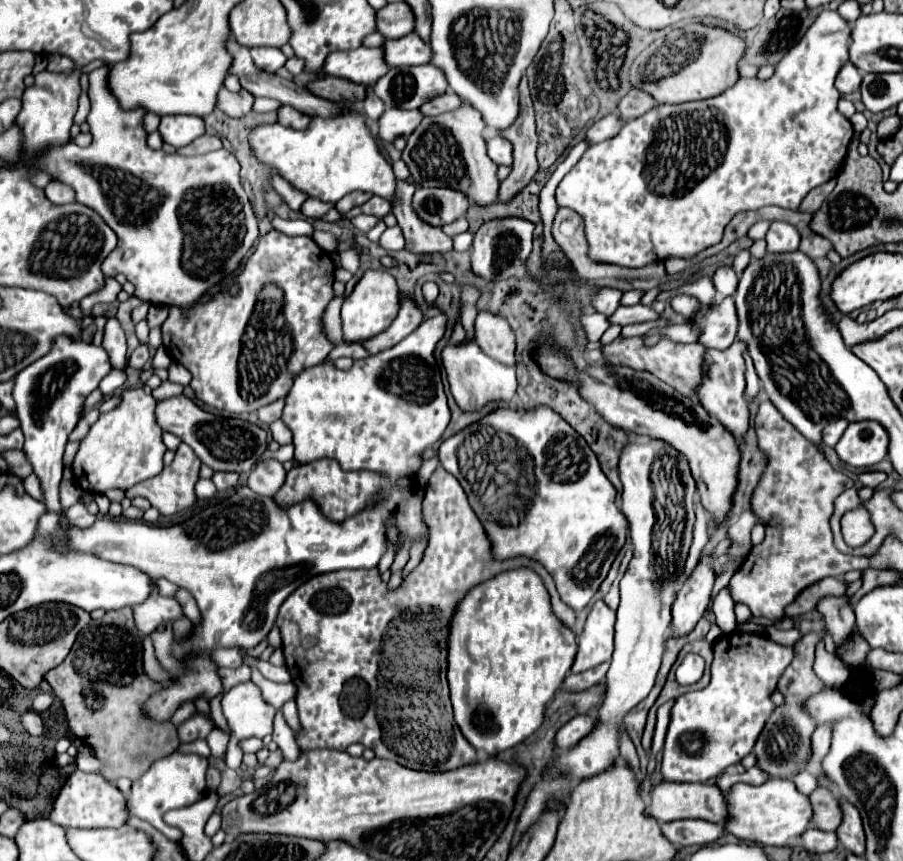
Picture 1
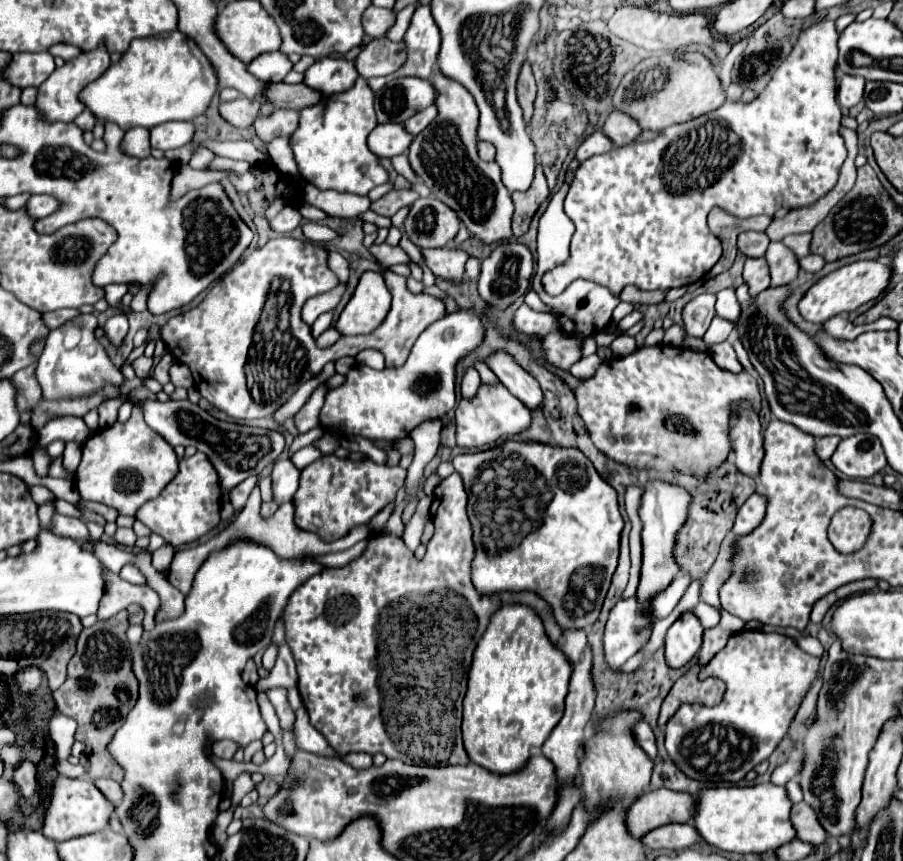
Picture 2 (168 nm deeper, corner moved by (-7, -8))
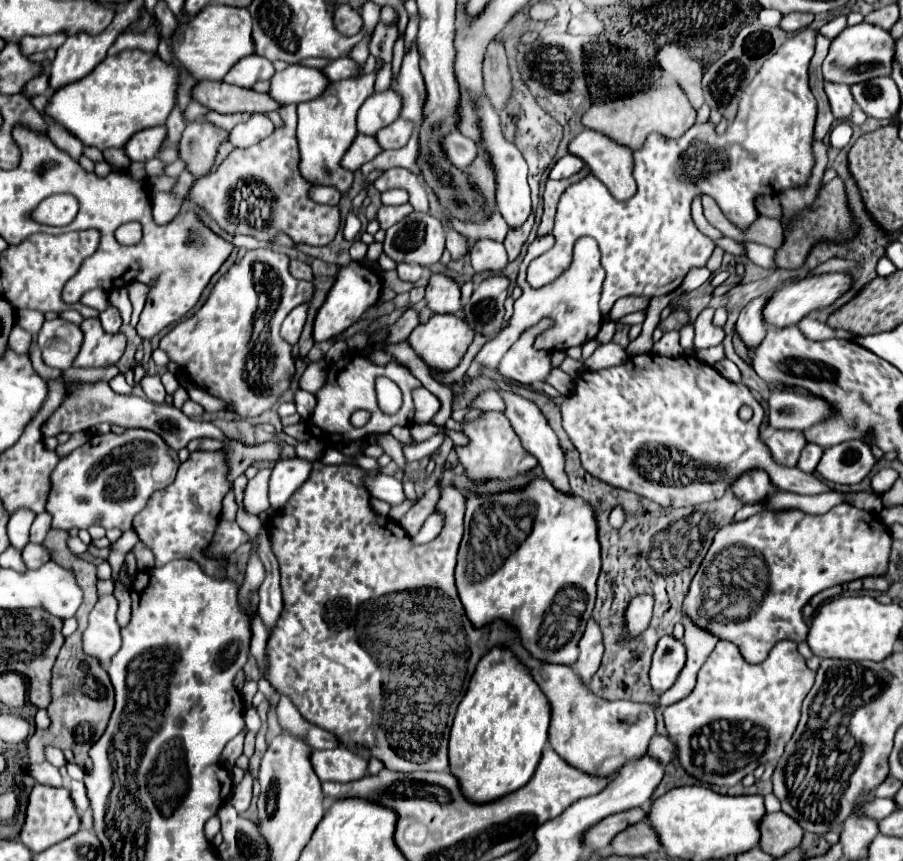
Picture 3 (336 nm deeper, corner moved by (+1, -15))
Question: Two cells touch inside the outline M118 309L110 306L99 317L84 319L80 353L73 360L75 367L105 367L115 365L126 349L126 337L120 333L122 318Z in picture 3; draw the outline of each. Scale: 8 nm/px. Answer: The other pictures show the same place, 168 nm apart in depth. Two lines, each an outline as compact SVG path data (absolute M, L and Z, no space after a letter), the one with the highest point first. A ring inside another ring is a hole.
M110 306L104 309L104 312L99 313L99 320L101 320L101 326L106 333L116 334L122 326L122 318L120 318L118 309Z
M99 317L84 319L79 325L83 330L80 353L73 360L75 367L105 367L115 365L126 349L126 337L120 331L106 333Z

